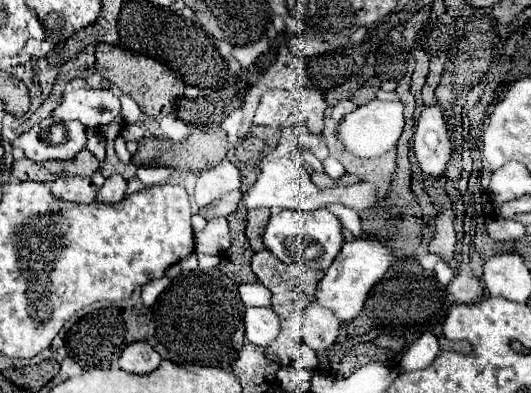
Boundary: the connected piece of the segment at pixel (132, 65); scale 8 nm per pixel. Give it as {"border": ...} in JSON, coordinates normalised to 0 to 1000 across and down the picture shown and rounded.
{"border":[[[183,112],[179,117],[179,148],[183,148],[183,183],[205,204],[213,219],[228,224],[232,239],[243,239],[266,275],[266,285],[281,300],[311,300],[326,285],[333,249],[341,244],[341,198],[326,188],[322,173],[303,163],[292,148],[269,142],[262,132],[243,132],[209,112]]]}

